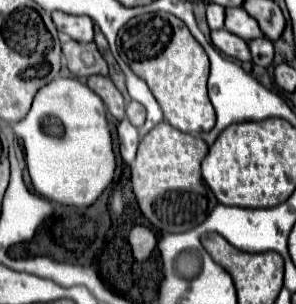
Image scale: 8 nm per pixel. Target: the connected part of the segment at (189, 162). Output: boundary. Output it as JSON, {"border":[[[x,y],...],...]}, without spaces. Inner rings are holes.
{"border":[[[159,123],[141,139],[137,159],[131,165],[133,193],[141,213],[163,233],[189,231],[215,209],[217,199],[201,177],[201,161],[207,151],[209,145],[201,137],[181,133],[169,123]]]}

